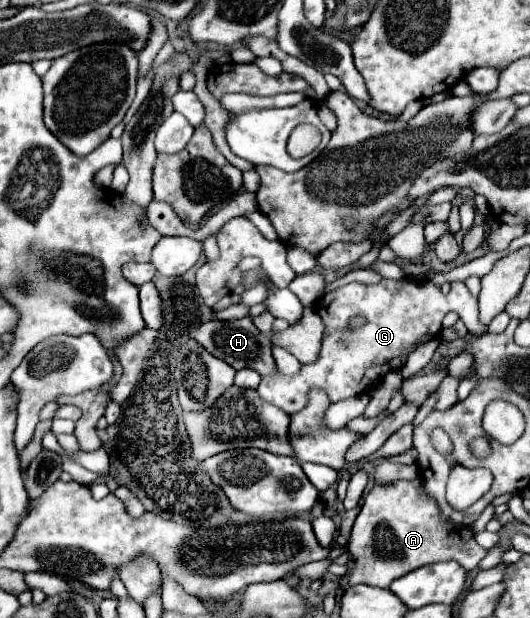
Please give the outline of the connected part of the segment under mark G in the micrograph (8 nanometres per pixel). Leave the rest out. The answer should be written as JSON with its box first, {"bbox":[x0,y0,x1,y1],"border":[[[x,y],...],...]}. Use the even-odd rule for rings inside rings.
{"bbox":[256,279,486,415],"border":[[[382,279],[378,285],[350,283],[326,293],[318,301],[316,309],[326,325],[320,359],[314,365],[304,365],[296,377],[288,377],[280,371],[274,373],[274,377],[262,377],[256,389],[264,401],[280,407],[288,415],[294,415],[308,405],[308,393],[312,389],[322,389],[332,403],[364,393],[388,371],[400,369],[414,351],[412,347],[424,343],[428,329],[430,339],[434,339],[440,333],[442,319],[448,311],[456,311],[472,335],[486,333],[486,327],[482,327],[476,317],[476,299],[460,281],[452,283],[452,291],[448,295],[444,295],[430,281]],[[354,315],[364,315],[368,319],[362,327],[362,343],[356,343],[356,329],[348,329],[348,319]]]}

